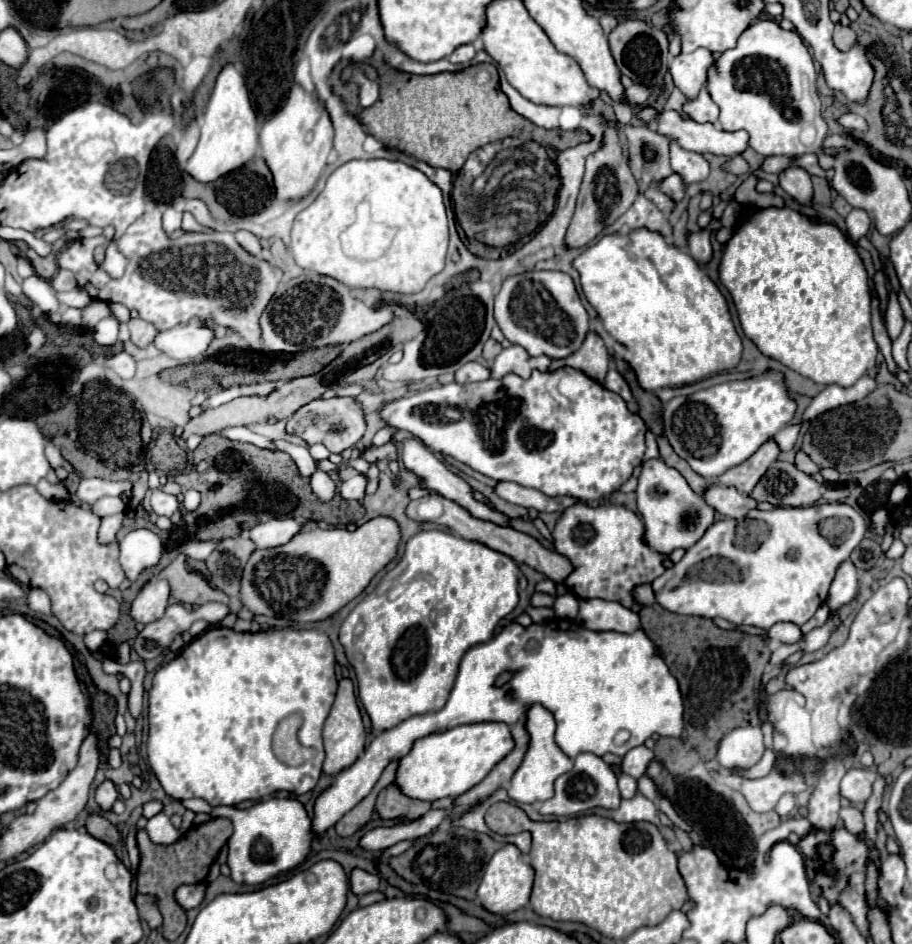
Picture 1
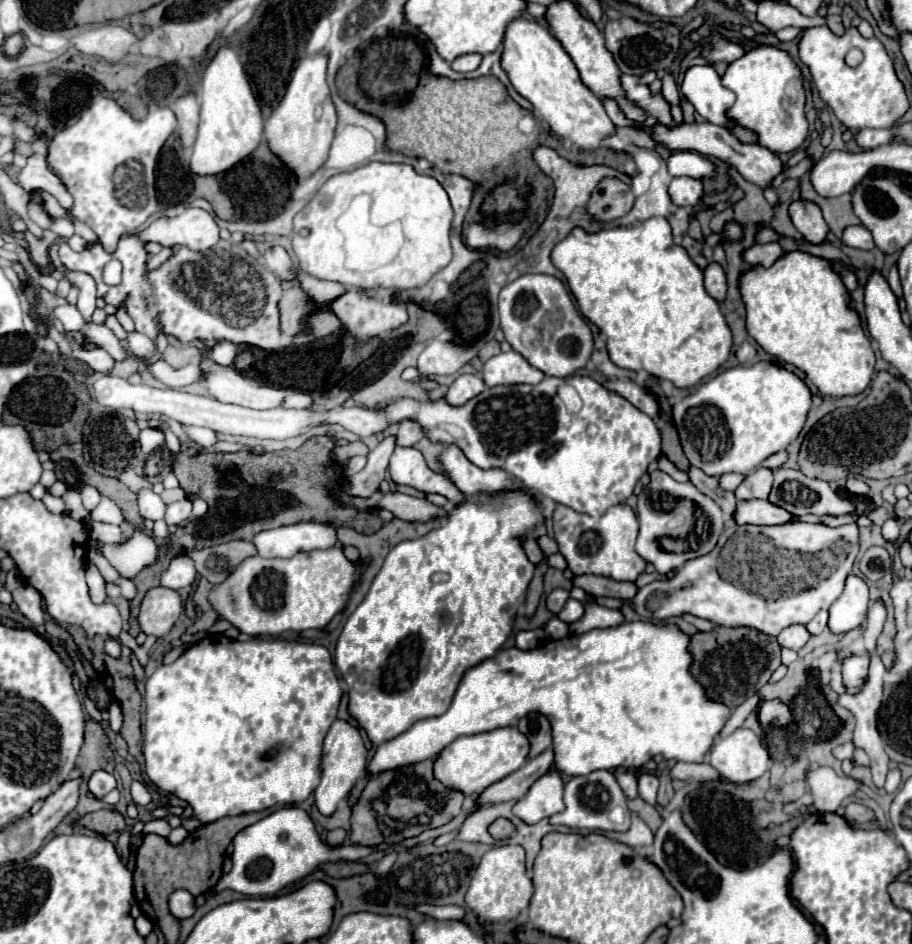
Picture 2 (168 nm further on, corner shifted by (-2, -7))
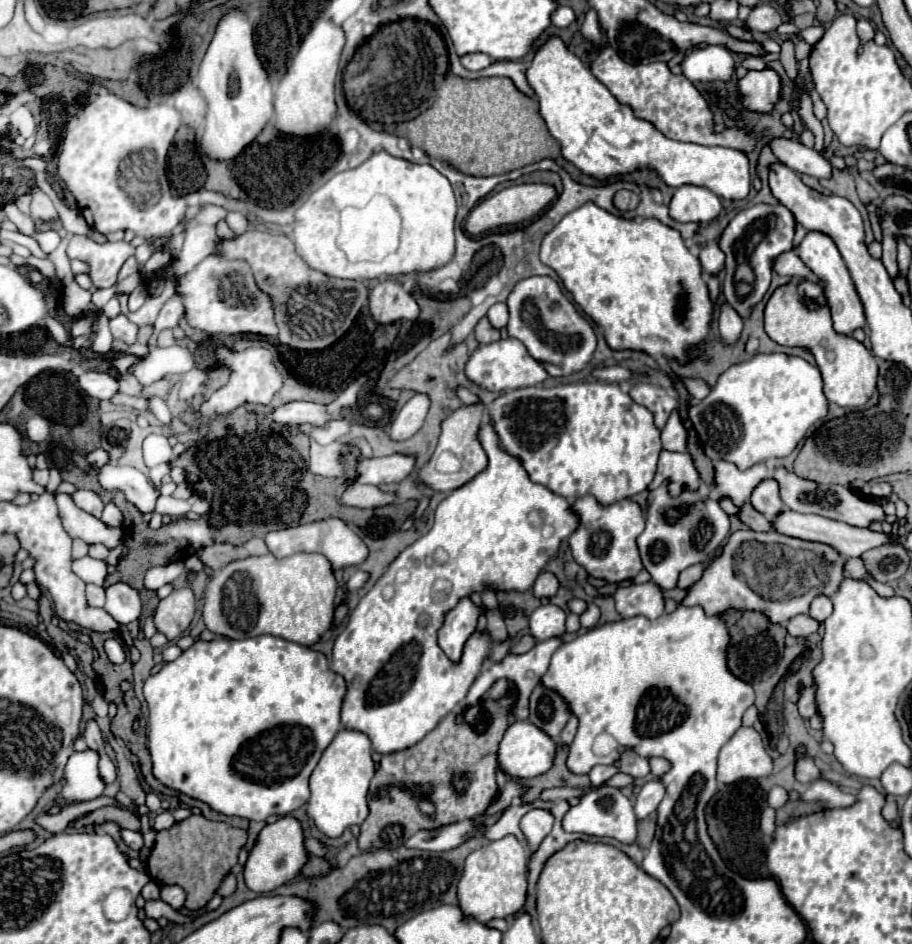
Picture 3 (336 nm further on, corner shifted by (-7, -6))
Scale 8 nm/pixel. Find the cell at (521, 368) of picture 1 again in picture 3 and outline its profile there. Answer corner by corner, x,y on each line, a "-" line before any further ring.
512,337
478,345
478,349
468,357
464,371
472,383
488,391
512,391
520,387
532,387
532,385
540,385
548,377
546,369
528,355
526,347
518,339
512,339

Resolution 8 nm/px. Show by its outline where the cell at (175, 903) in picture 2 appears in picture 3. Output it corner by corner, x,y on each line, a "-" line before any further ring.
160,887
160,899
166,901
170,907
180,909
180,907
184,907
186,893
180,887

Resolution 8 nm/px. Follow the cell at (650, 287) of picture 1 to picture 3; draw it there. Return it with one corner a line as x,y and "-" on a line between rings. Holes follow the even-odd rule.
588,201
562,217
562,221
544,235
538,257
558,273
564,289
574,297
574,303
580,306
583,314
604,329
604,339
612,349
636,349
650,355
682,359
684,349
696,347
710,331
714,307
706,283
702,281
700,261
688,251
682,235
658,223
658,219
624,219
-
678,295
686,295
688,299
686,321
676,315
674,299
678,299

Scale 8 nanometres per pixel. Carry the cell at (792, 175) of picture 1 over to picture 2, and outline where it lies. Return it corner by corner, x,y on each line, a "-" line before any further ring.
795,200
789,206
793,226
813,244
819,244
827,236
827,224
823,220
821,208
811,200

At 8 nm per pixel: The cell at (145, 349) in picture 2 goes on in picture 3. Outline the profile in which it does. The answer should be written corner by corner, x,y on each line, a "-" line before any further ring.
124,313
116,315
108,323
110,323
110,331
112,331
114,339
120,339
120,341
126,341
126,343
134,343
136,341
138,327
132,321
128,321
128,317

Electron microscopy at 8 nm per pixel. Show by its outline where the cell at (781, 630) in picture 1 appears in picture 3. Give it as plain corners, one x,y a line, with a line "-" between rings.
796,615
794,619
790,619
786,623
788,633
794,637
808,637
808,635
816,633
818,627
820,627
820,623
816,619
812,619
810,615

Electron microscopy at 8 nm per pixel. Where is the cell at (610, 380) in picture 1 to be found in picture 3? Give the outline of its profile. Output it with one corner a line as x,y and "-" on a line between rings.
634,383
630,387
630,397
638,405
644,405
654,415
654,423
658,429
662,429
666,425
666,419
678,407
676,399
668,397
662,387
652,385
652,383

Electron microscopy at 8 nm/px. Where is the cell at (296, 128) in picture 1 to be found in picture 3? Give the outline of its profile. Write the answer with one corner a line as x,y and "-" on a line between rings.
320,17
308,35
302,39
298,53
276,87
274,99
274,125
282,133
290,135
314,135
328,127
336,113
334,103
334,79
338,73
338,61
344,47
344,31
330,17

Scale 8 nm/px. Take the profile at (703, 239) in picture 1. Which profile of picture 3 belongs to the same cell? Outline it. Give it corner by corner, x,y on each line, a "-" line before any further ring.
720,305
720,311
718,311
718,329
720,329
720,335
722,335
722,341
726,345
734,345
738,343
740,339
740,333
742,333
742,319
740,315
728,305

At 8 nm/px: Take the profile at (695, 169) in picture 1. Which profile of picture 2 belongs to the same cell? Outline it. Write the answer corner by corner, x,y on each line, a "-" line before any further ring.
689,176
673,178
669,184
669,196
677,206
695,206
703,194
703,182

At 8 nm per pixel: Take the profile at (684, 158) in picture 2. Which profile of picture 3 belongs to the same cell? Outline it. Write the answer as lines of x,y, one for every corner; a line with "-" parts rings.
552,37
536,51
526,77
538,95
540,113
552,137
560,143
562,157
574,163
584,175
606,181
608,177
634,173
636,169
652,169
674,189
680,185
698,185
732,201
740,201
750,193
750,161
746,153
664,137
650,121
638,119
630,107
618,103
558,37

